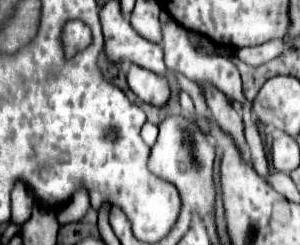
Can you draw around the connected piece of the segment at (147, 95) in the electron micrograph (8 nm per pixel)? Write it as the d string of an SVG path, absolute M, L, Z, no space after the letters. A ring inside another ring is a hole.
M130 65L128 85L144 103L164 107L170 99L170 87L168 87L166 77L146 71L138 65Z

